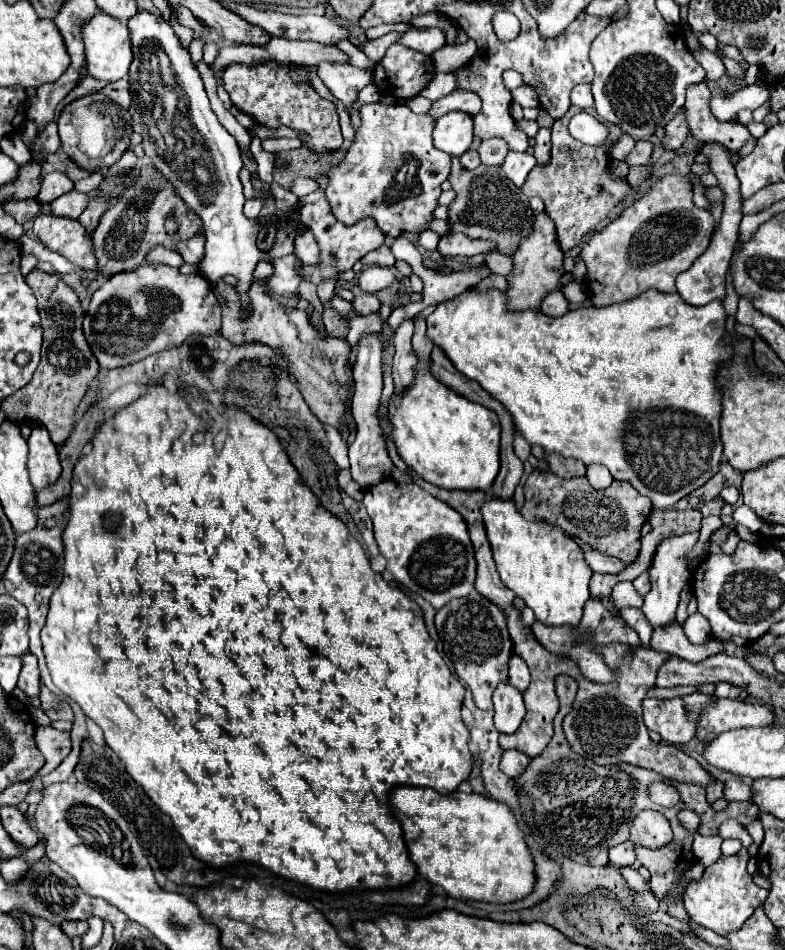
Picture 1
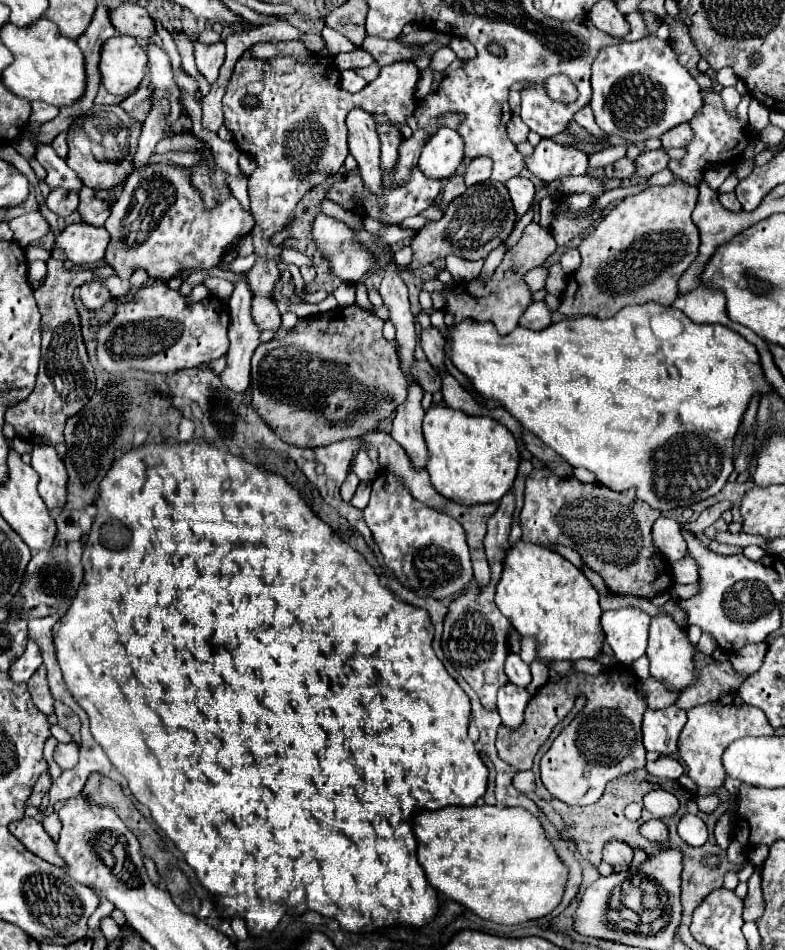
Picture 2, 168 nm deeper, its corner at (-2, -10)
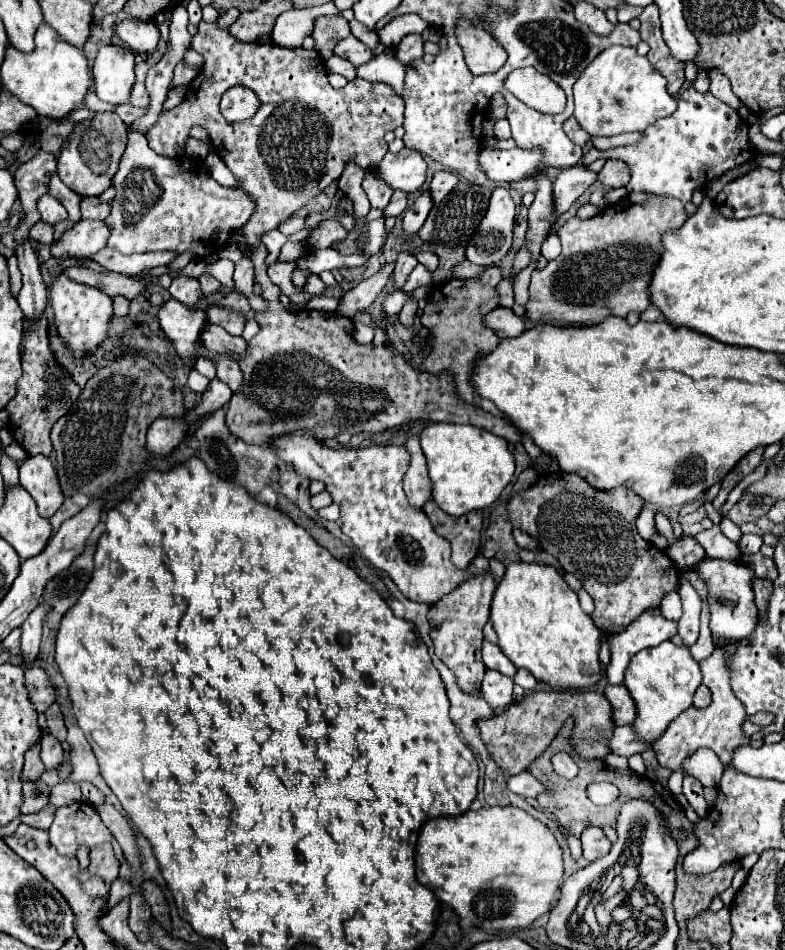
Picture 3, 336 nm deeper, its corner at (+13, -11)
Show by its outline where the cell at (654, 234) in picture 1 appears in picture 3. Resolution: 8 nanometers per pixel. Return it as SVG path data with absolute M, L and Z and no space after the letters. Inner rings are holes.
M629 193L617 205L611 205L591 219L571 217L563 227L559 227L559 239L563 245L561 257L549 261L541 271L533 271L529 285L527 317L533 323L553 323L553 325L597 325L605 317L625 319L629 311L643 313L649 307L649 279L661 255L661 235L669 229L677 229L685 223L687 213L683 203L673 197L661 197L651 193Z

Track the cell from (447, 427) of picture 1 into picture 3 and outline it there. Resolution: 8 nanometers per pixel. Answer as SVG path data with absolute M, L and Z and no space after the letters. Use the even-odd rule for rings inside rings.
M433 423L423 429L421 447L433 481L433 499L447 515L453 517L461 517L495 503L515 473L515 459L507 449L507 441L473 425Z

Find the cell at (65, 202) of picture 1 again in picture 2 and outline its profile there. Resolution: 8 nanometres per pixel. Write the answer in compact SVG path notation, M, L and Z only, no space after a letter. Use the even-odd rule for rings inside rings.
M82 186L80 190L80 204L78 204L78 214L82 222L92 224L92 226L104 226L106 218L110 216L108 206L94 196L94 190L88 186Z

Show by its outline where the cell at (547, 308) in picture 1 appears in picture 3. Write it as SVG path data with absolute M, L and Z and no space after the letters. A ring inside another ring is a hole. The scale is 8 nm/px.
M495 307L489 311L489 315L485 315L485 327L493 329L499 339L509 339L523 333L523 319L517 317L511 309Z

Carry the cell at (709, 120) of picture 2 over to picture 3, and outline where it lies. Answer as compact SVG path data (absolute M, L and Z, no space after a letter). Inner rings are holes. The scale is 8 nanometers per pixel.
M693 87L679 95L679 107L673 115L657 119L647 131L643 131L641 143L631 147L617 147L609 151L587 149L583 155L583 165L595 159L621 159L633 161L631 175L641 175L641 185L629 185L629 193L645 191L653 195L671 195L681 203L689 203L695 189L705 189L705 185L729 169L753 159L755 151L747 137L749 125L737 115L733 107L719 101L713 93L699 93Z

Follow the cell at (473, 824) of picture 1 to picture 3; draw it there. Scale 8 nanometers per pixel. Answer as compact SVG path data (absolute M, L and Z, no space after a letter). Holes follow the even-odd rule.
M489 807L489 809L479 809L479 811L467 811L459 817L439 817L433 819L429 823L423 825L421 833L419 833L419 843L417 843L417 853L415 853L415 867L417 867L417 881L429 889L435 890L435 895L442 903L447 903L459 917L467 917L473 921L475 927L483 929L483 931L491 931L491 929L521 929L521 927L529 927L535 919L539 919L541 915L549 913L553 907L553 901L557 897L557 891L561 887L561 877L563 877L563 851L561 845L557 843L557 839L553 837L553 833L549 831L549 827L545 823L541 823L539 819L531 817L529 813L525 813L523 809L515 809L515 807Z

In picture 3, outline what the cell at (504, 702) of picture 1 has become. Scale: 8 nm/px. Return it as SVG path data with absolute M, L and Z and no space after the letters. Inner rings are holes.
M491 669L485 673L485 679L481 683L481 697L485 697L495 711L503 711L511 703L511 693L513 693L511 677L505 677Z

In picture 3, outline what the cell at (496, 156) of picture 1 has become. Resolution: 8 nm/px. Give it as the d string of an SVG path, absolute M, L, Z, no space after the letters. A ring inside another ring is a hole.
M439 171L439 173L435 173L435 177L431 179L431 185L429 185L433 203L443 201L443 197L445 197L455 185L457 185L457 177L455 177L453 173L447 173L447 171Z

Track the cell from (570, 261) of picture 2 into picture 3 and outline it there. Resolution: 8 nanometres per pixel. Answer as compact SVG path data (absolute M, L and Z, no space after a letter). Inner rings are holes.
M549 235L549 237L545 239L545 243L543 243L541 253L543 253L543 257L545 257L547 261L557 259L557 257L559 257L559 253L561 253L561 243L559 243L559 237L557 237L557 235Z

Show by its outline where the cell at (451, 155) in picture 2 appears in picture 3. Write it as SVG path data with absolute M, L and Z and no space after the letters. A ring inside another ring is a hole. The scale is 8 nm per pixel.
M409 147L401 149L395 155L387 151L387 155L375 167L377 177L381 177L387 183L387 187L405 193L421 189L421 185L425 183L425 171L427 163L423 161L423 155Z

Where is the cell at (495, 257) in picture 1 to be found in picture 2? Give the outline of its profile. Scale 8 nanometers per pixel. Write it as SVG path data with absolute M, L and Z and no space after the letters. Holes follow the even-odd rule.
M448 256L446 258L446 270L454 276L456 282L470 282L474 280L480 270L484 266L484 260L476 260L476 262L468 262L468 260L462 260L462 258L456 258L456 256Z

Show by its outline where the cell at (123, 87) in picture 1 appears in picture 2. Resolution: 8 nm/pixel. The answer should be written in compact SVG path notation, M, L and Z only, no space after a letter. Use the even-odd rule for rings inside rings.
M140 86L120 102L120 108L124 112L128 112L132 118L144 122L146 114L150 112L150 106L152 106L150 96L152 96L152 90L148 86Z

